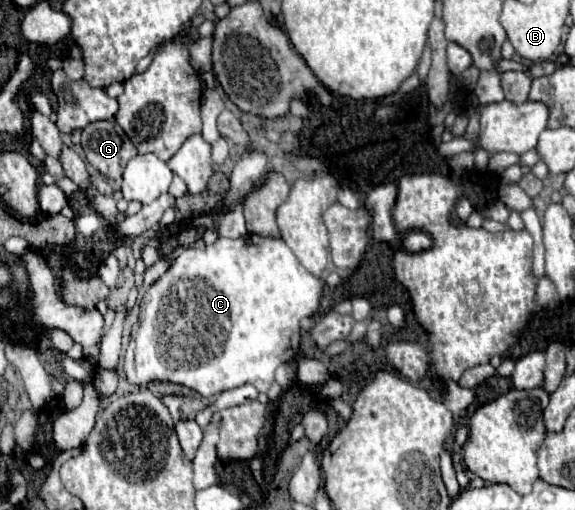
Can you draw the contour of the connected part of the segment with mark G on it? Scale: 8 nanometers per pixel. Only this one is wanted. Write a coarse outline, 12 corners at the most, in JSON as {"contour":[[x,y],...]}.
{"contour":[[116,121],[86,125],[80,145],[112,181],[136,155]]}

